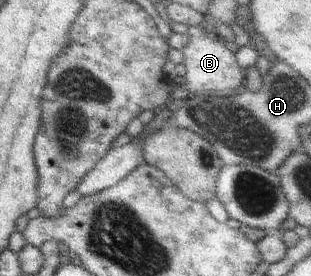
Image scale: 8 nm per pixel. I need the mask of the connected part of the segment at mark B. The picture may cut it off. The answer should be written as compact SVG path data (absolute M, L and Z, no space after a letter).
M196 31L189 42L181 48L186 67L186 87L190 94L230 94L246 84L244 71L238 66L234 53L224 44L224 40L205 31Z

